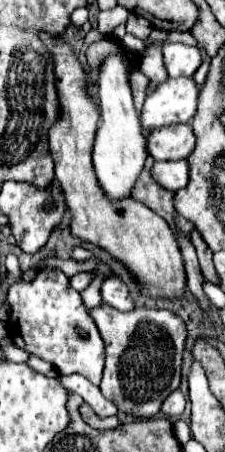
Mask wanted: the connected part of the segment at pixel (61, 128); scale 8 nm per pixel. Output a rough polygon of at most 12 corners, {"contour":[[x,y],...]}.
{"contour":[[42,32],[60,114],[48,136],[72,234],[122,260],[154,298],[180,296],[174,230],[92,164],[98,104],[62,34]]}

